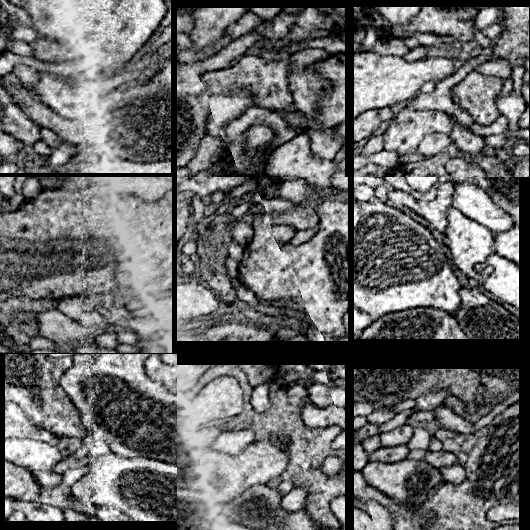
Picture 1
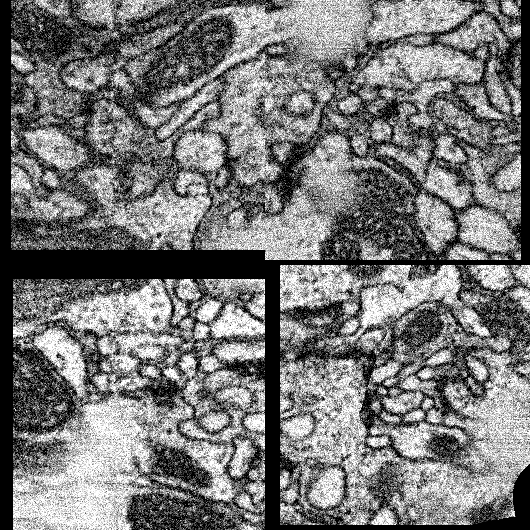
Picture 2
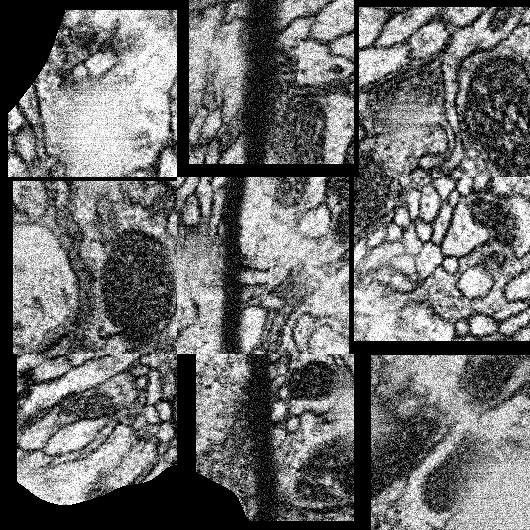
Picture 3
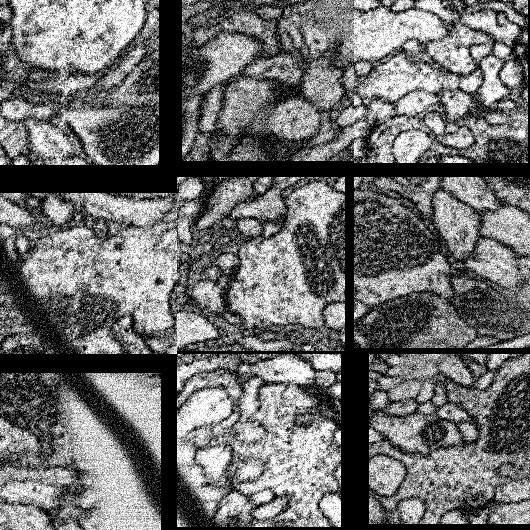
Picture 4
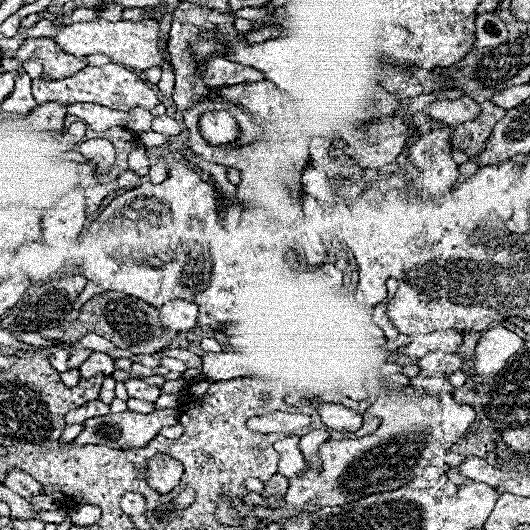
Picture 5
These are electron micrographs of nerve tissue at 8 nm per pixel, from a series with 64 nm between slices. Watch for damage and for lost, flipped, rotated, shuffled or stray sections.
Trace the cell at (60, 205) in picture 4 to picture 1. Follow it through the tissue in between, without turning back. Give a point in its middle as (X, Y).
(60, 155)

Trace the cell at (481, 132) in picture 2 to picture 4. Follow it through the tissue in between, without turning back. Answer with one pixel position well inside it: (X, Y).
(456, 103)

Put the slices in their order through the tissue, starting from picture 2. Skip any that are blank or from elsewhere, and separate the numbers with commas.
2, 5, 4, 1, 3

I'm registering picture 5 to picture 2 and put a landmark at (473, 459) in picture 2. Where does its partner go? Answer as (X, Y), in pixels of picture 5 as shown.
(74, 447)

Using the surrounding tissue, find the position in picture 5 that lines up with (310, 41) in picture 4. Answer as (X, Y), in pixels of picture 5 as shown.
(208, 53)

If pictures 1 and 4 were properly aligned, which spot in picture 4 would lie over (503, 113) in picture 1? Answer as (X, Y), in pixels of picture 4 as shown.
(486, 68)

